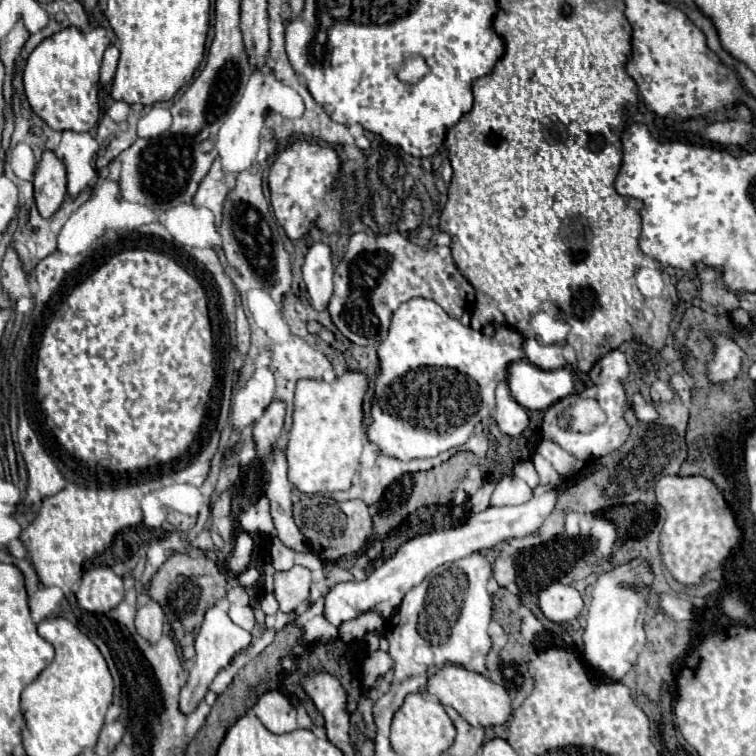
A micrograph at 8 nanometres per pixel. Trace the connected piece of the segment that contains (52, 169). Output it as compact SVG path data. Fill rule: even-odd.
M45 150L41 162L35 168L35 202L43 218L53 216L67 196L67 174L63 162L53 150Z

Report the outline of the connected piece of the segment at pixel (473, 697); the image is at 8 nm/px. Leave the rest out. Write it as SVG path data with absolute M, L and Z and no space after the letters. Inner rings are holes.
M445 666L441 668L435 676L429 678L427 682L427 692L437 696L437 700L443 706L453 706L471 726L501 726L507 722L509 714L511 714L511 698L507 696L507 690L499 684L495 684L493 680L469 672L465 668L457 668L457 666Z

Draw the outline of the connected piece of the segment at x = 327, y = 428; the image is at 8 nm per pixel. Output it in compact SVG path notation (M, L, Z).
M347 370L333 382L301 378L293 398L293 426L287 442L289 482L305 492L349 490L351 478L359 468L359 458L367 442L363 430L363 398L369 378L361 370Z

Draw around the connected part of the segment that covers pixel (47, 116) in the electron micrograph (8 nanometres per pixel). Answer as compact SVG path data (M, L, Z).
M69 26L49 38L45 38L27 58L23 84L25 96L33 112L51 128L63 132L89 132L99 120L99 68L105 48L113 44L111 34L105 28L81 32Z

